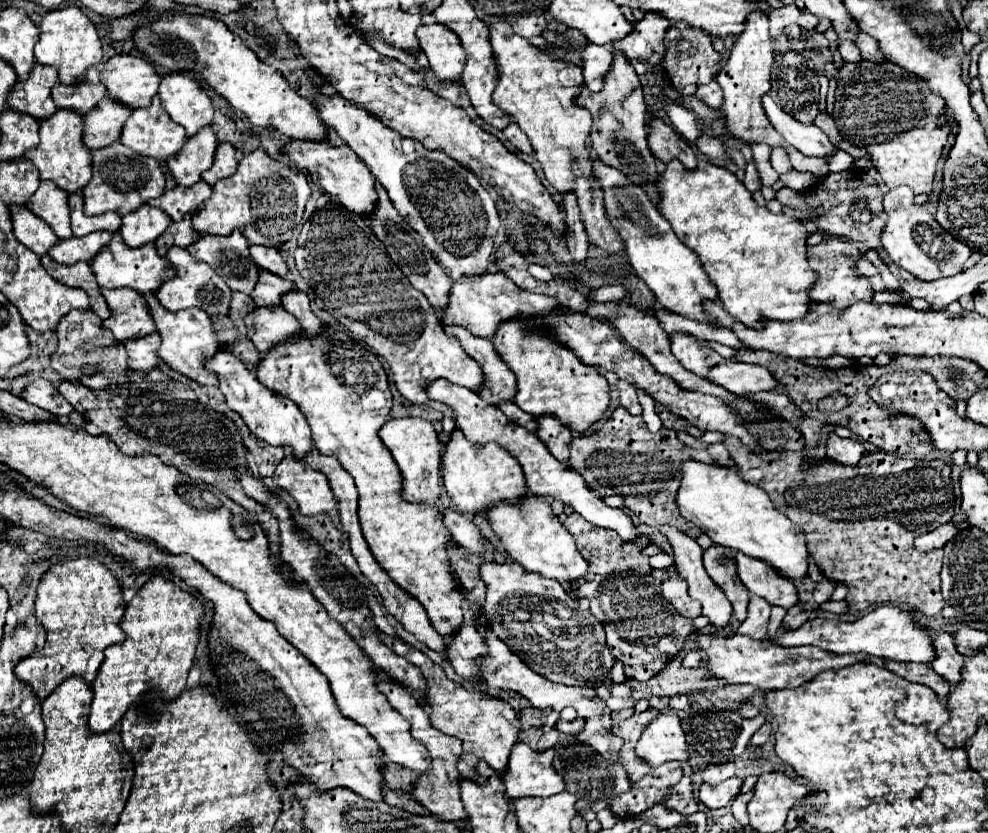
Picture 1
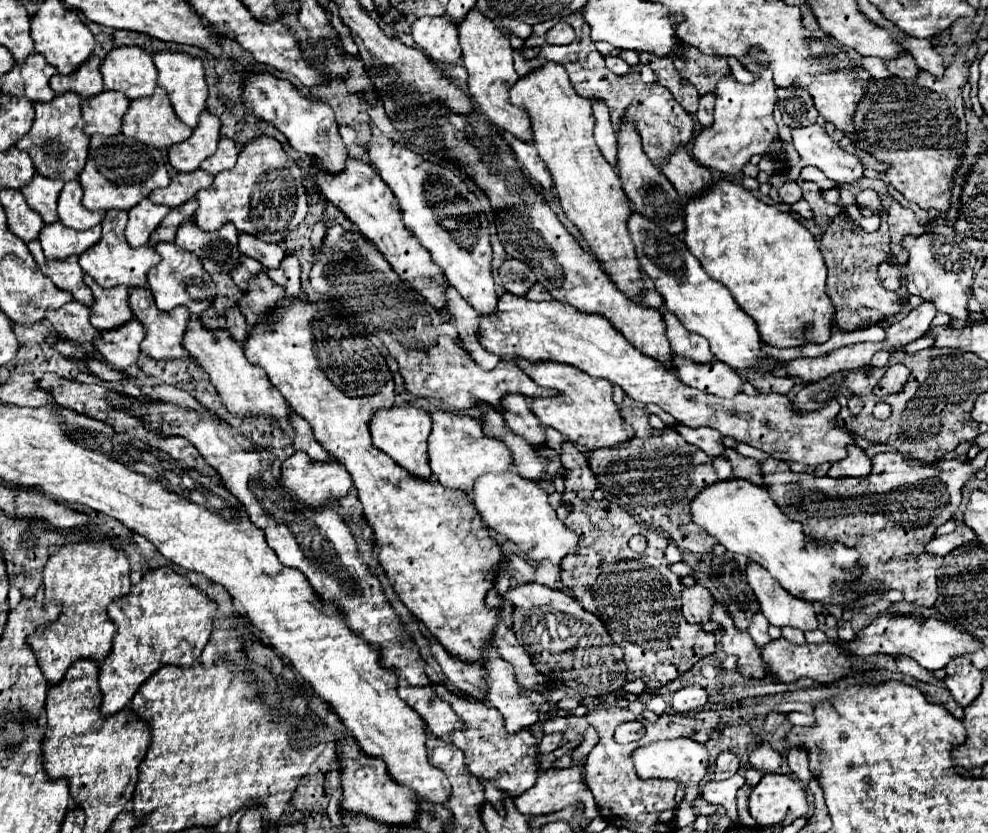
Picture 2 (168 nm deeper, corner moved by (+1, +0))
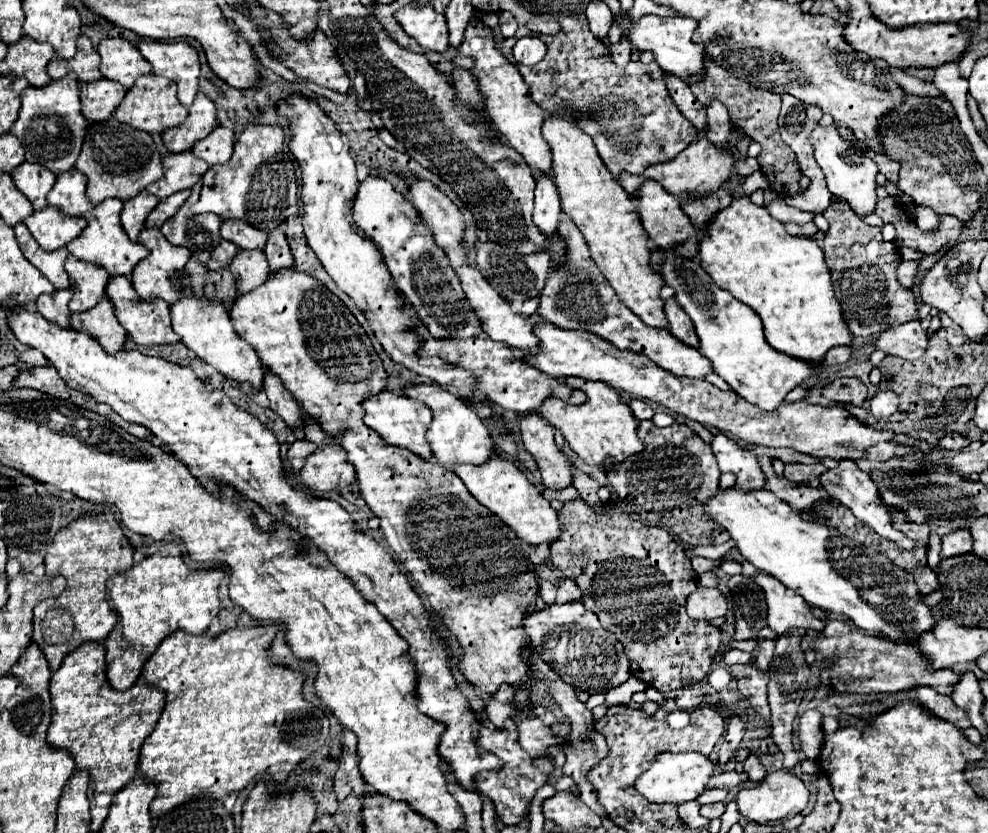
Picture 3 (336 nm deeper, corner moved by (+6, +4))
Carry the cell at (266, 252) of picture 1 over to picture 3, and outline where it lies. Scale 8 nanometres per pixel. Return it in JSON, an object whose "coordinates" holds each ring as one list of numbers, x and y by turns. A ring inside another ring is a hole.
{"coordinates":[[222,221,220,235,222,239,236,243,240,249,256,249,266,245,266,235,252,229,252,225,246,221]]}

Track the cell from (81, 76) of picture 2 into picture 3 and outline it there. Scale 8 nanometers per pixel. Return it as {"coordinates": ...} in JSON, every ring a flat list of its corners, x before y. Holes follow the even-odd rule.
{"coordinates":[[78,37,78,51,72,59,68,59,68,69,74,71,84,83,100,79,100,55,88,37]]}

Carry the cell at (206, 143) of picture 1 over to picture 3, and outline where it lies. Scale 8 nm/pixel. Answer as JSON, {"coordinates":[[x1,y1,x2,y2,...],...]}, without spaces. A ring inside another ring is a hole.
{"coordinates":[[200,91,196,95,196,101,192,103,192,109,188,109,184,125,178,125,178,129,166,129,162,133,162,139,170,153,182,153,190,151,192,145,204,139,214,127,216,127,216,105]]}

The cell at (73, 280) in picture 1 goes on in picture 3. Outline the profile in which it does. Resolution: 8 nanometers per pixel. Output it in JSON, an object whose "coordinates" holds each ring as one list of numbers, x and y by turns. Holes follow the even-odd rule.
{"coordinates":[[24,223,14,227,18,245,24,253,24,257,56,287,56,289,68,289,70,281,64,269,64,261,68,257,68,249,58,249,58,251,44,251,38,247,34,237,28,233,28,227]]}

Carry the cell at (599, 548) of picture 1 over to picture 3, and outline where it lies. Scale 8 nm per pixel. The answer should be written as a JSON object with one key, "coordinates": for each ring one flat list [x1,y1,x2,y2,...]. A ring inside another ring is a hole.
{"coordinates":[[582,499,568,501,558,511,558,517,564,533,550,543,552,563,568,579,576,581,576,585,582,589,584,607,596,613,602,627,612,631,624,643,632,675,662,693,700,683,710,673,714,655,720,649,722,633,708,621,692,621,684,609,684,601,692,591,698,589,698,575,690,567,690,559,680,543,664,527,634,521,622,513,620,506,614,502,606,502,605,512,600,514,594,513],[632,559,638,559,638,565,632,565,630,569,630,565,624,565,624,561,632,563]]}

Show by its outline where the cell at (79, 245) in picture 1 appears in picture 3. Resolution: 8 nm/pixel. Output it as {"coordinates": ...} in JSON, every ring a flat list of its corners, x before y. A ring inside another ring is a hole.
{"coordinates":[[48,205,44,211,42,209,32,211,32,217,28,217,24,225,30,229,32,237,38,241,42,249,54,251,64,247,74,237,78,237,86,227,86,219,68,217,66,213,60,213,58,209,52,209,52,205]]}

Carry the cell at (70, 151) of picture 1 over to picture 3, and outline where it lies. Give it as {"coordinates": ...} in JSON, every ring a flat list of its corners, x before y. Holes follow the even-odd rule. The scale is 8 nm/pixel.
{"coordinates":[[68,73,68,77,50,81,44,89,24,89,24,93,20,95,22,109,10,131,24,145,26,161,40,163,52,173,64,173,74,167,88,129,88,121,80,111,78,85,80,81,76,81,76,75]]}

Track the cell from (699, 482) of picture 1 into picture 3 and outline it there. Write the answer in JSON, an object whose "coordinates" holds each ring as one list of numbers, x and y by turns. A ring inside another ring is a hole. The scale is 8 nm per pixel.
{"coordinates":[[738,487,726,491,720,489,718,495,704,505,704,511,730,533,746,561,750,561,760,571,776,577,786,587,796,589,808,605,846,615,858,629,872,631,876,635,902,643,912,643,912,637,916,637,916,633,926,633,926,629,932,629,932,619,936,617,932,609,924,603,924,595,920,593,912,573,908,573,902,567,896,567,884,553,874,551,872,547,866,547,858,541,852,541,828,525,804,521,786,501,778,499,772,491,762,489,744,493]]}

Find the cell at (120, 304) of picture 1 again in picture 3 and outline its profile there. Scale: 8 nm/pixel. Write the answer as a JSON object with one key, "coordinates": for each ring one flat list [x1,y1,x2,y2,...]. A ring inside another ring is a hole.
{"coordinates":[[68,255,66,271,74,289,70,311,86,311,94,307,102,297,106,297,106,283,110,277,104,273,104,269,100,269,100,265,92,265]]}

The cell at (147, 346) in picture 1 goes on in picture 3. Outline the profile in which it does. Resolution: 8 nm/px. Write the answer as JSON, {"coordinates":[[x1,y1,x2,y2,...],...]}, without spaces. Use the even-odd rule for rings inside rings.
{"coordinates":[[108,299,100,301,100,305,88,311,70,313,70,327,76,331,90,333,108,353,118,353,126,341,126,331,118,323,112,303]]}

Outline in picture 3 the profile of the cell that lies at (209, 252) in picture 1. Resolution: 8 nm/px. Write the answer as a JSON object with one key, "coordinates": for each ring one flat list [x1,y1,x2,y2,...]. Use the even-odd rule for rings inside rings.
{"coordinates":[[182,207,162,225,162,233,172,245,182,245,190,251,212,251,220,239,220,217,212,213,188,217]]}

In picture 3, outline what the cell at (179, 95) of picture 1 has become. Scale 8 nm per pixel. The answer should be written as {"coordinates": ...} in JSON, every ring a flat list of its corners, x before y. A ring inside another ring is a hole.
{"coordinates":[[140,41,138,51,152,65,154,75,168,77,178,85,178,99,188,109,198,93,200,61,198,51,188,43]]}

